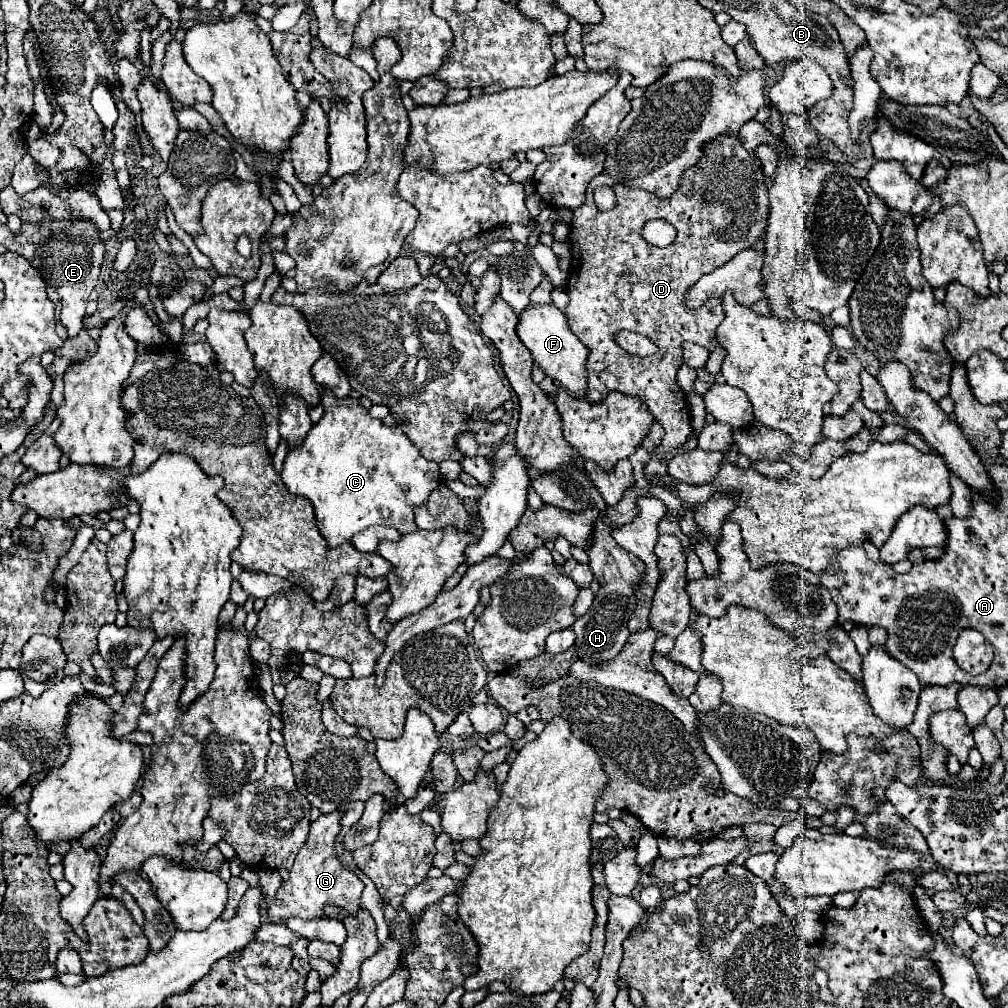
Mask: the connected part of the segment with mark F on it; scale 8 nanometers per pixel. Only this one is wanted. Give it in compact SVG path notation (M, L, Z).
M554 302L526 306L518 314L516 334L522 340L522 344L532 352L534 364L542 366L550 378L558 380L572 394L576 394L578 398L584 398L584 394L586 394L586 358L588 358L588 350L586 350L586 346L582 346L582 342L578 342L578 336L570 330L568 318L564 316L562 310L558 310L558 306Z

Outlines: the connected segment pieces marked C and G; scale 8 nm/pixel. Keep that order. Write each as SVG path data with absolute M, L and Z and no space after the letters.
M322 390L324 416L310 428L310 434L302 440L298 450L288 450L282 468L282 482L292 494L304 496L312 502L318 528L330 546L340 546L352 538L352 534L362 532L368 526L382 524L408 534L416 530L414 508L426 504L430 492L440 484L440 468L436 462L426 460L420 450L404 432L396 432L384 426L382 420L370 418L368 410L360 406L356 398L334 398L330 390Z
M334 810L330 814L322 814L318 820L314 820L310 824L310 836L296 856L296 862L290 870L290 880L280 886L274 900L268 904L270 922L280 924L282 920L292 918L292 916L298 916L304 920L322 918L324 916L322 908L326 904L342 906L348 912L358 912L364 882L358 878L358 874L354 870L350 870L346 864L340 862L340 858L336 856L336 850L334 850L336 836L342 832L342 824L340 824L342 816L344 816L344 812Z

